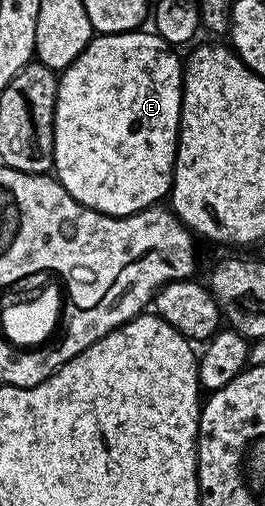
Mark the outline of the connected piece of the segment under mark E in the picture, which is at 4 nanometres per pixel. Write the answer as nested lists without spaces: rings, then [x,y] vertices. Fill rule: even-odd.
[[[135,30],[133,32],[115,32],[113,34],[98,34],[90,41],[86,49],[81,52],[77,58],[71,62],[66,68],[61,69],[58,76],[58,93],[56,94],[56,110],[54,111],[54,166],[52,169],[53,175],[62,183],[64,190],[68,190],[68,194],[72,194],[72,198],[76,198],[78,204],[83,204],[85,208],[91,208],[97,212],[103,212],[109,216],[131,216],[134,212],[139,212],[145,208],[157,205],[158,200],[167,195],[170,190],[170,183],[174,180],[174,159],[178,153],[178,123],[182,117],[182,70],[184,67],[183,61],[178,60],[175,49],[164,38],[160,38],[158,33],[153,30]]]

